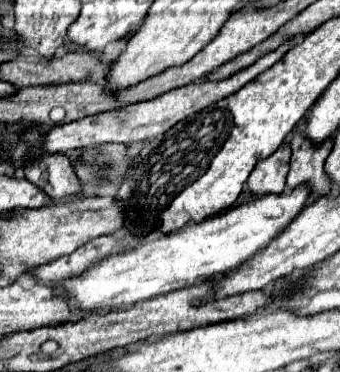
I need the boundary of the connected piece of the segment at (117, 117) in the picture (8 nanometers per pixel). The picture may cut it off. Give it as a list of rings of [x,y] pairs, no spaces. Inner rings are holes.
[[[293,38],[293,40],[287,40],[285,44],[281,44],[275,52],[259,58],[253,66],[233,74],[231,78],[223,80],[223,82],[193,82],[193,84],[187,84],[187,86],[181,86],[181,88],[175,88],[167,94],[161,94],[153,100],[145,100],[145,102],[137,102],[137,104],[131,104],[127,108],[121,108],[121,110],[111,110],[111,112],[101,112],[101,114],[95,114],[95,116],[87,116],[87,118],[81,118],[81,120],[75,120],[75,122],[69,122],[69,124],[61,124],[61,126],[53,126],[45,132],[45,154],[73,154],[75,150],[83,148],[83,150],[89,150],[93,146],[99,146],[99,144],[107,144],[107,142],[117,142],[117,144],[125,144],[125,146],[131,146],[131,144],[137,144],[137,142],[143,142],[143,140],[151,140],[159,134],[165,134],[165,130],[169,130],[171,126],[175,126],[179,120],[187,118],[189,114],[195,114],[197,110],[203,110],[205,106],[217,102],[219,98],[225,98],[233,92],[237,92],[239,88],[243,88],[247,82],[251,82],[257,74],[261,74],[265,68],[271,68],[273,62],[277,62],[293,44],[297,44],[299,38]]]

